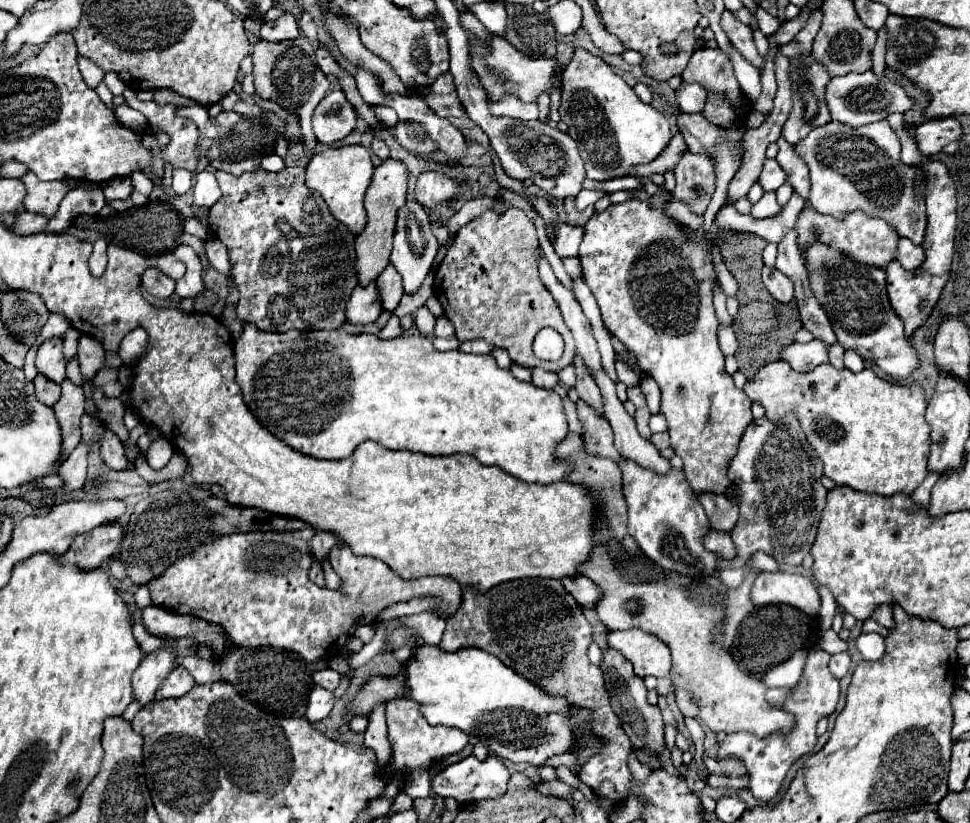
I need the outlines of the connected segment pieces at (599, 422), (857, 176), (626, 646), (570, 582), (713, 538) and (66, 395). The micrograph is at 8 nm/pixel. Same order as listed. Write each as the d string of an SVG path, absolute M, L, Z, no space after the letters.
M582 400L576 402L576 408L578 408L578 420L584 428L584 432L582 432L584 452L620 462L622 458L618 456L618 452L614 448L614 436L612 436L612 428L610 428L608 420L600 418L596 412L592 412L592 408Z
M884 120L862 126L862 132L840 122L828 122L808 132L794 150L810 170L812 192L808 202L814 210L836 218L842 218L852 210L864 210L870 216L888 220L900 236L906 236L916 244L922 242L926 230L924 198L914 198L914 172L900 160L898 136Z
M624 630L606 634L608 648L618 650L626 660L632 662L638 676L664 678L670 670L670 650L666 644L642 630Z
M576 576L576 578L562 578L564 588L578 600L582 608L596 608L596 604L602 600L600 586L592 584L586 576Z
M710 530L706 536L704 536L704 548L710 550L710 552L718 552L722 556L734 556L734 548L730 548L730 538L728 534L724 532L716 532L716 530Z
M68 378L60 384L62 396L52 406L58 418L58 424L62 428L64 438L64 458L78 446L80 442L80 418L84 414L84 392L82 386L72 384Z

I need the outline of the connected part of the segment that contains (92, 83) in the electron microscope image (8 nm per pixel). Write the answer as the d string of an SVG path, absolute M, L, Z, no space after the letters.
M78 56L78 68L80 68L80 74L82 74L84 82L90 88L96 88L96 84L102 82L102 78L104 78L104 70L98 68L96 64L92 64L92 60L88 60L84 56Z

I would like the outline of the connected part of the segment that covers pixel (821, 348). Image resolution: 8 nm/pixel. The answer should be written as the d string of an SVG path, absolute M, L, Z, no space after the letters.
M812 340L808 344L794 342L788 348L784 348L782 360L786 360L798 372L808 372L818 364L828 362L828 348L830 346L824 344L822 340Z

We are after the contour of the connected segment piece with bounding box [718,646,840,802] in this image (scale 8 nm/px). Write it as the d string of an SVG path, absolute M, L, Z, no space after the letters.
M820 646L812 648L808 654L800 682L796 684L796 688L792 688L792 694L784 702L784 708L796 716L796 726L794 726L792 734L788 734L788 736L776 734L776 736L768 736L768 738L760 740L752 734L736 732L736 734L728 734L726 740L718 748L718 756L734 754L746 762L752 794L756 798L760 798L762 802L770 802L778 796L778 790L782 786L782 780L784 780L788 768L802 754L812 752L812 748L816 744L816 722L836 710L836 704L840 698L840 686L838 686L838 680L834 678L834 674L828 670L828 658L830 658L830 654L826 654Z

